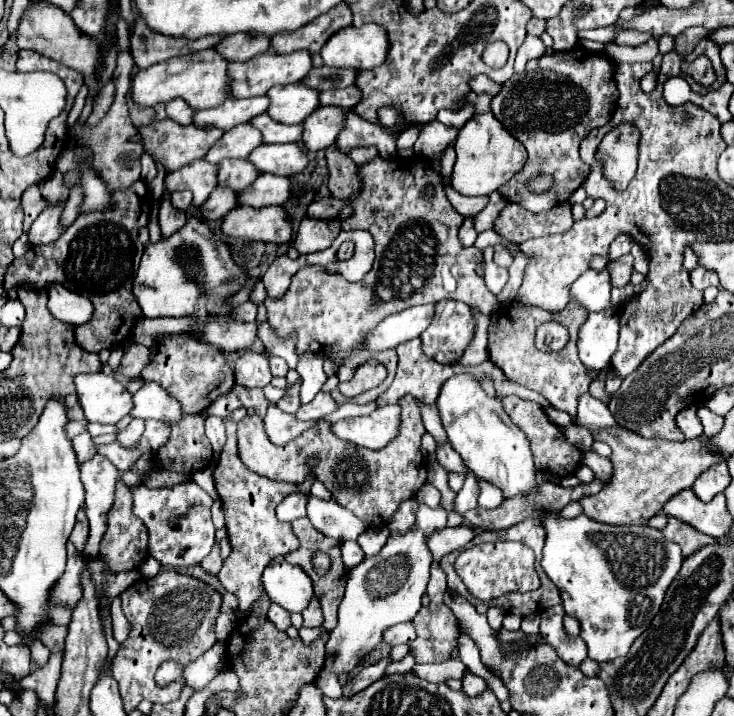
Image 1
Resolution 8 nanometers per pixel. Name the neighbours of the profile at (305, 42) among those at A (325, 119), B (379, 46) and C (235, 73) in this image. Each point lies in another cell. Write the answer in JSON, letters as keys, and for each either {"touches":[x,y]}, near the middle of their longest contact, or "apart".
{"A":"apart","B":{"touches":[332,35]},"C":{"touches":[290,52]}}

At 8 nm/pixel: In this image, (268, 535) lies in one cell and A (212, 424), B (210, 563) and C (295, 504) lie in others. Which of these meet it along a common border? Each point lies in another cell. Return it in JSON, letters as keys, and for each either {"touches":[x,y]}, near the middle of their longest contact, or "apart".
{"A":{"touches":[226,435]},"B":{"touches":[221,568]},"C":{"touches":[281,501]}}

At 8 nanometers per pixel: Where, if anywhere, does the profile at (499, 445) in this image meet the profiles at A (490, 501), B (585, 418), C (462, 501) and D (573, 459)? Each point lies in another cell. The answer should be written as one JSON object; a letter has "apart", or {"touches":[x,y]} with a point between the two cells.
{"A":{"touches":[494,485]},"B":"apart","C":{"touches":[474,474]},"D":{"touches":[523,432]}}

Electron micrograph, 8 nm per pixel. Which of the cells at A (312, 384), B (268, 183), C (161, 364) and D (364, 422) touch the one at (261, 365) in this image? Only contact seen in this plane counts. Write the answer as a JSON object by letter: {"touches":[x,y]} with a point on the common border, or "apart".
{"A":"apart","B":"apart","C":{"touches":[233,373]},"D":"apart"}

